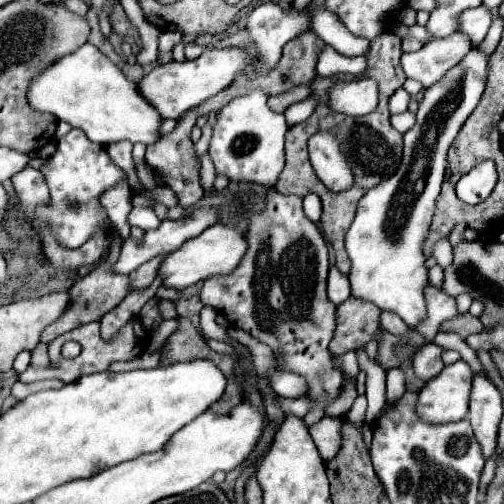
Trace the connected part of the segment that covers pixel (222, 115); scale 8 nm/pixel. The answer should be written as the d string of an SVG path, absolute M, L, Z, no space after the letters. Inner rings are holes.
M254 89L242 97L232 99L218 113L218 123L214 127L208 151L216 173L226 175L230 181L272 187L284 169L284 135L288 131L288 125L284 115L274 113L266 101L266 91Z

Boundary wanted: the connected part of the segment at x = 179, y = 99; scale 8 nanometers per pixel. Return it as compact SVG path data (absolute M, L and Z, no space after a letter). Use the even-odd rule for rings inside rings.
M212 47L206 49L198 59L192 61L170 61L166 65L154 67L144 79L138 83L140 93L156 105L158 113L162 113L164 119L180 119L206 99L218 95L226 87L232 85L238 73L242 73L250 65L250 53L242 47Z

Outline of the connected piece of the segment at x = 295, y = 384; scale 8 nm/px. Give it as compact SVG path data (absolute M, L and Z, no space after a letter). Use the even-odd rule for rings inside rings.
M268 371L268 373L270 373L270 387L280 397L298 399L306 389L306 381L300 375L294 375L290 371Z

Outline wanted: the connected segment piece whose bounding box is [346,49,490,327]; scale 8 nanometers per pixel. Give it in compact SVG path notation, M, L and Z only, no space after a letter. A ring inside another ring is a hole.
M472 49L452 71L448 71L438 83L428 87L424 91L424 99L420 101L420 107L416 111L416 125L404 133L404 155L402 163L398 165L396 173L388 179L384 179L380 185L372 187L358 203L356 217L346 233L346 251L352 261L350 271L350 285L352 295L372 301L380 309L394 311L404 319L408 327L416 327L426 317L426 301L424 301L424 285L428 283L428 269L424 267L424 255L422 255L422 243L426 237L426 231L432 223L434 215L434 203L440 193L440 185L444 181L446 173L446 153L452 141L456 139L458 131L462 129L464 121L470 117L470 113L476 109L488 77L488 53L482 53L480 49Z

